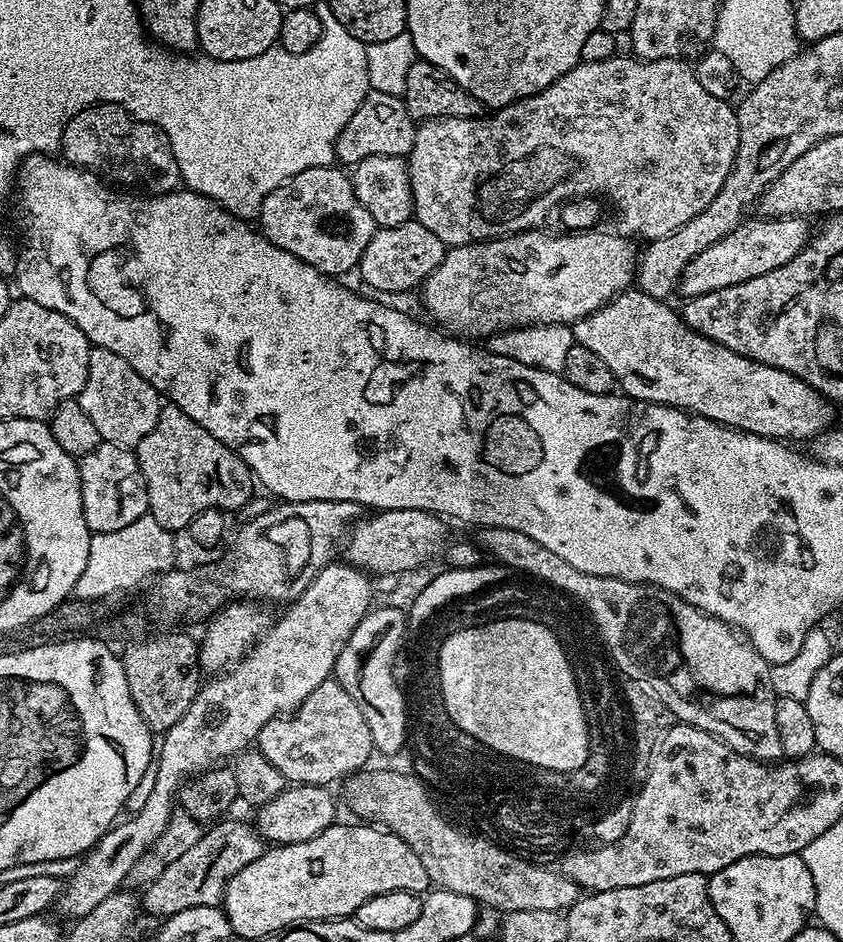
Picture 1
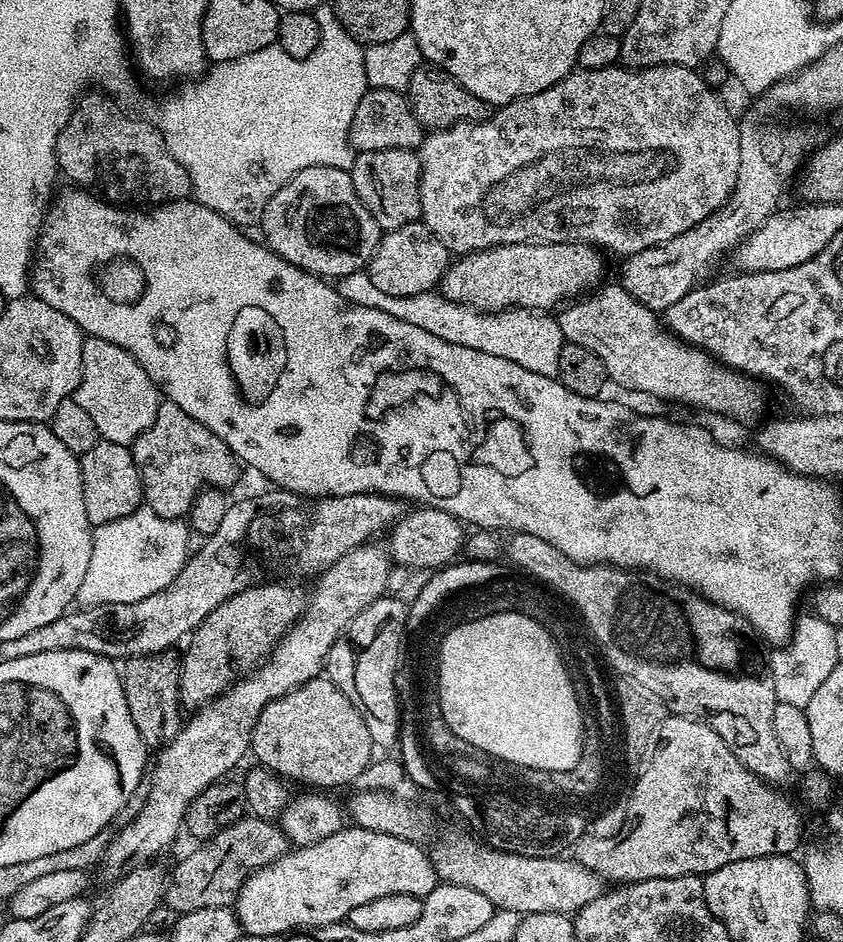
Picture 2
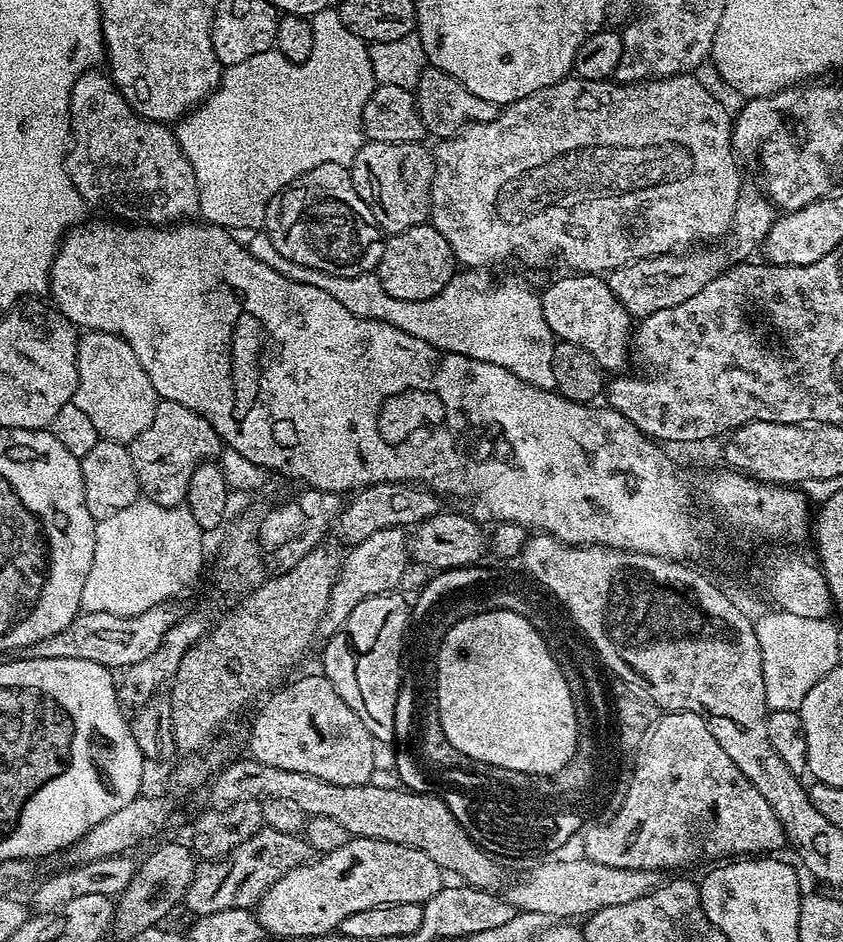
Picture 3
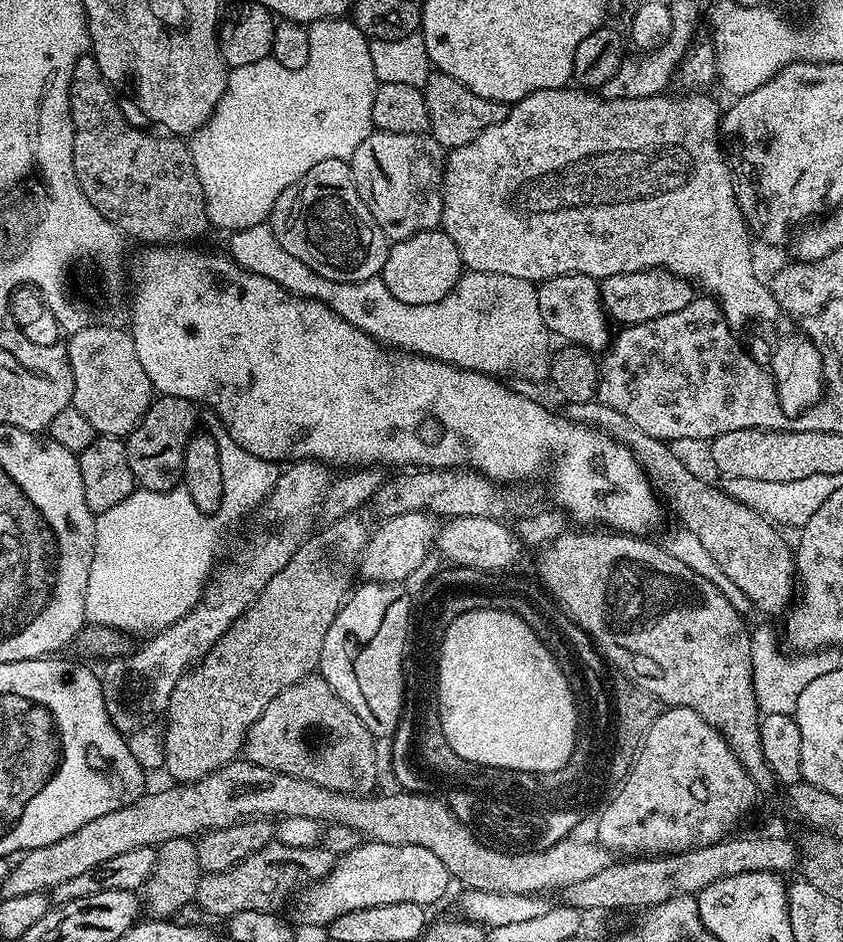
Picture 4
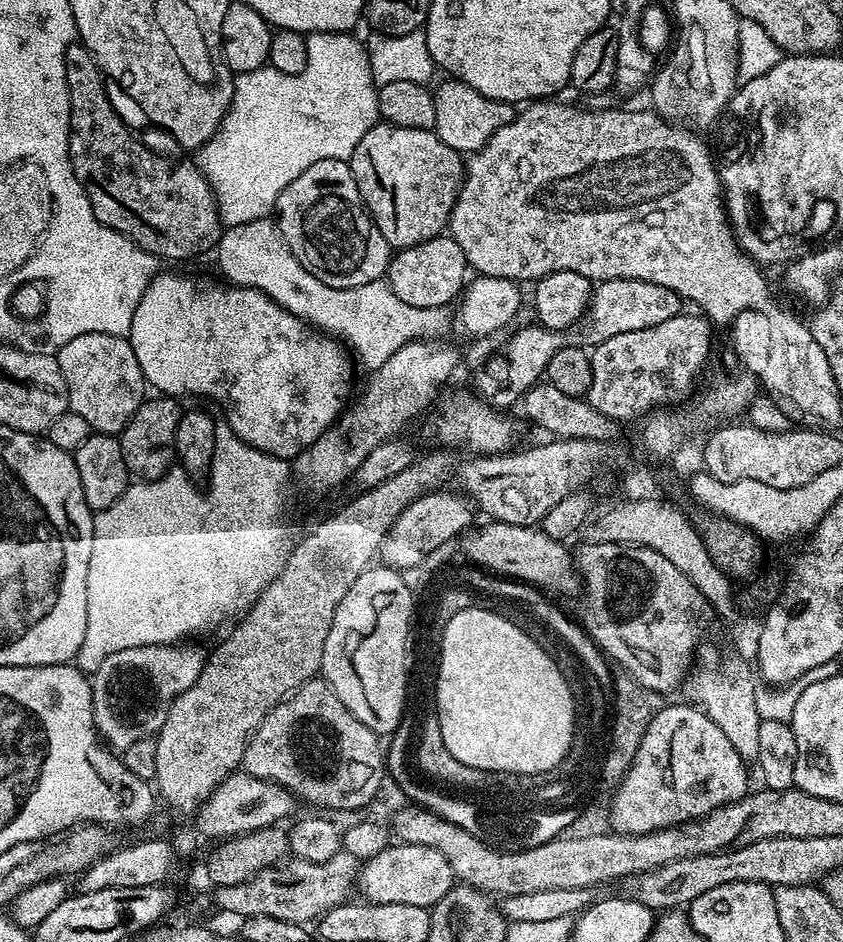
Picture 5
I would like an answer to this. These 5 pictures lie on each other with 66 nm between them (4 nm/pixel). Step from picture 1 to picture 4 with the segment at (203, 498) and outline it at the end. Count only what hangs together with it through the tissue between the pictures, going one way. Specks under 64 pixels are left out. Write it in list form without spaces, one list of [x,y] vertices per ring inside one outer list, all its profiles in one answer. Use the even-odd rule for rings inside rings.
[[[157,395],[140,425],[129,432],[126,437],[130,470],[134,470],[134,478],[140,488],[151,492],[169,492],[181,483],[184,471],[184,451],[188,439],[197,431],[197,405],[186,398]]]

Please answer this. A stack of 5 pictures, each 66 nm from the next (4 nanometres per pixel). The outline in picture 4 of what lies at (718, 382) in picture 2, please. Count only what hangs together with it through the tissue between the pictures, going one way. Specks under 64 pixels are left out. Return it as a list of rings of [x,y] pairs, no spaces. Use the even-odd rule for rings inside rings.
[[[566,274],[558,278],[539,281],[538,310],[542,310],[542,322],[546,322],[549,333],[553,337],[561,336],[561,341],[587,348],[593,354],[600,354],[609,347],[610,317],[600,301],[600,285],[592,276],[582,274]]]

